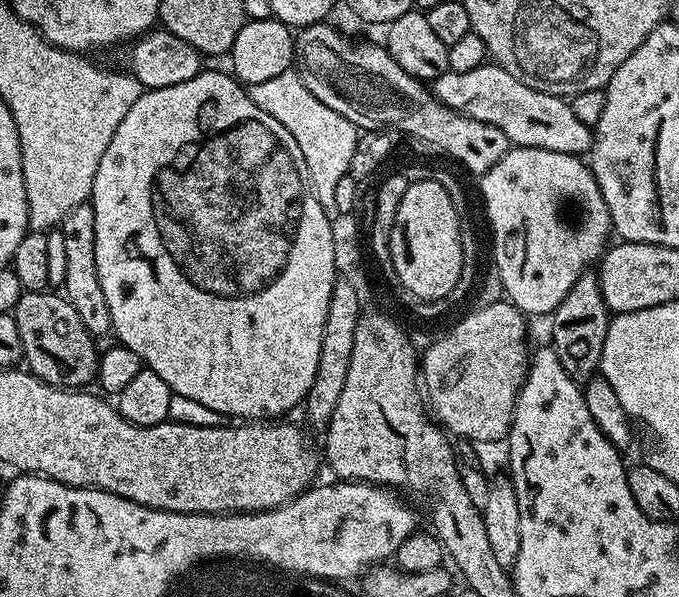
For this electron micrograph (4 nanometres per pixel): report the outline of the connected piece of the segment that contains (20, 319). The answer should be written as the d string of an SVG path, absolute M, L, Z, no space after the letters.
M50 290L25 292L13 308L13 316L22 339L23 359L36 377L48 384L73 390L89 385L96 375L99 349L67 299Z

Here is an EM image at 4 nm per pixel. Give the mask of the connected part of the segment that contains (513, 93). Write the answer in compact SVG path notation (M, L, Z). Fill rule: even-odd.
M485 62L469 72L443 72L434 81L434 95L441 104L453 108L454 111L460 112L464 116L469 116L471 120L486 122L490 126L502 130L502 134L506 134L506 138L513 145L522 148L541 148L542 150L565 152L571 156L580 156L591 149L594 139L593 129L578 120L567 99L551 96L526 86L517 78L515 72L508 72L495 62Z

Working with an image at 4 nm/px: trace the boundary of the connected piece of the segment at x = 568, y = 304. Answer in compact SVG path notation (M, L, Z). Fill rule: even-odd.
M592 270L582 273L578 282L570 286L570 294L566 294L566 298L562 298L562 302L550 313L550 347L558 354L558 362L562 362L566 374L574 383L583 386L600 372L602 346L606 342L609 319L610 313L600 289L600 277Z

